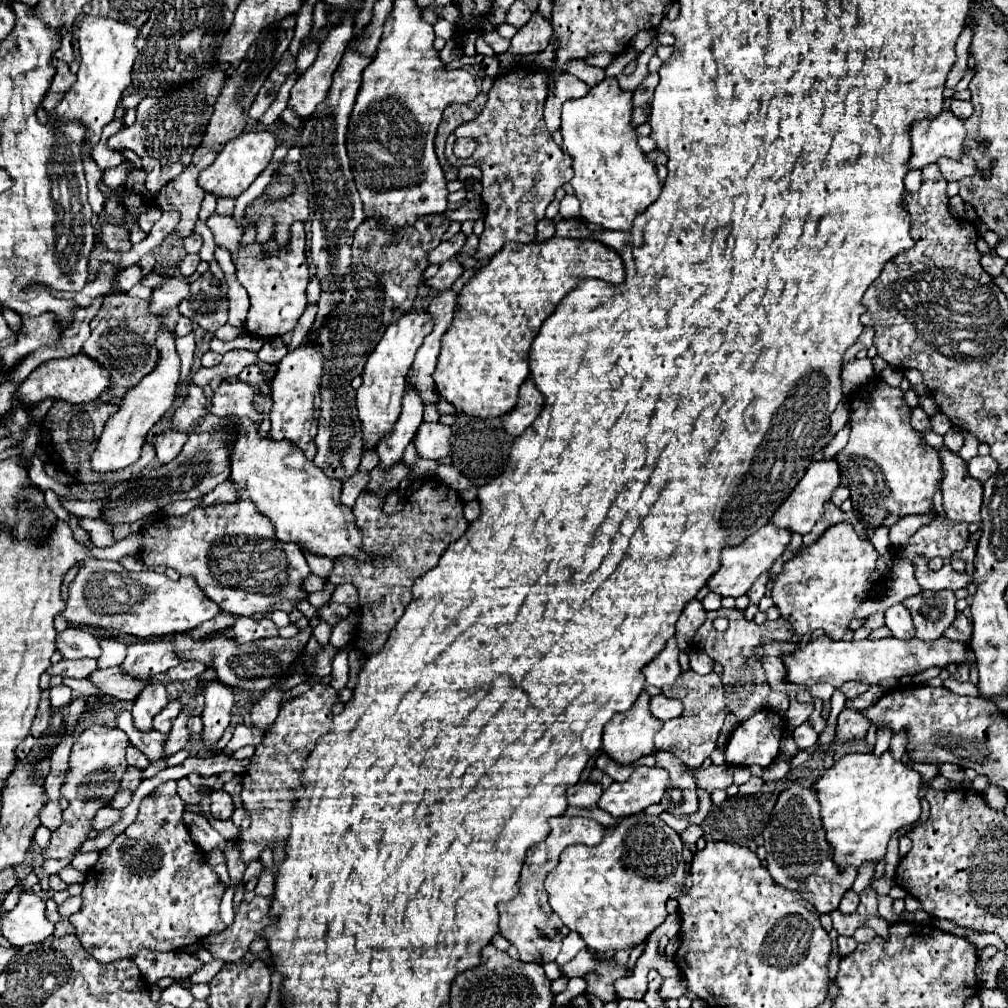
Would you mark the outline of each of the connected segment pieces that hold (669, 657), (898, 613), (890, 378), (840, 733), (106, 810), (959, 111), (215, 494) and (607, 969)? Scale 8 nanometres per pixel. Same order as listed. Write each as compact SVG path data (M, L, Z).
M671 637L667 641L665 649L651 663L647 663L643 667L643 675L645 675L647 683L655 685L655 687L665 687L665 685L675 683L675 679L679 679L679 673L681 673L677 657L679 657L677 639Z
M897 603L885 611L885 625L897 639L909 639L915 635L911 613L907 611L907 607L903 607L903 603Z
M887 365L887 367L881 371L881 375L879 375L879 377L883 377L883 379L885 379L885 383L889 383L889 385L899 387L901 377L903 377L903 371L901 371L901 369L897 369L897 367Z
M843 707L843 711L839 713L835 733L839 739L855 739L855 737L865 737L869 727L871 723L867 723L867 717L859 709Z
M103 807L103 809L99 809L97 815L95 815L95 821L93 821L95 829L97 829L97 831L103 831L103 829L111 827L115 821L121 819L121 813L123 813L123 811L117 811L115 807Z
M955 99L953 105L951 105L951 111L955 111L955 115L967 119L971 113L973 113L973 105L971 101L961 101L961 99Z
M225 481L225 483L217 485L209 495L205 495L199 505L201 505L201 507L207 507L207 505L219 505L219 503L223 503L223 501L233 503L233 501L237 501L237 497L239 497L237 487L235 487L233 483L229 483L229 481Z
M601 963L593 973L589 973L585 979L589 981L585 993L591 993L595 997L599 997L603 1003L613 1001L615 999L615 989L613 989L613 981L623 977L627 971L625 965L609 965L609 963Z

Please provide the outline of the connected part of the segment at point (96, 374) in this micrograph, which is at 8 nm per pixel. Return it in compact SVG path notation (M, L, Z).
M77 353L73 357L67 357L67 359L51 359L43 365L39 365L27 377L27 381L23 381L19 385L15 399L25 403L25 405L41 403L47 397L63 399L69 403L85 403L91 399L99 399L99 395L109 387L109 377L111 375L107 375L107 367L103 367L101 363L95 363L91 357L87 357L83 353Z

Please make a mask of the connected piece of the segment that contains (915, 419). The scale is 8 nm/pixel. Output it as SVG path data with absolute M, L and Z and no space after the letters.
M915 407L911 409L911 425L915 427L915 431L929 431L929 415L921 409L921 407Z

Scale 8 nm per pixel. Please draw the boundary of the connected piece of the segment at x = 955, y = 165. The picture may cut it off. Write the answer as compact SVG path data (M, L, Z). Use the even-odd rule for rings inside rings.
M967 155L961 159L939 159L937 165L941 167L941 173L947 181L961 181L963 177L969 177L975 173L975 161Z

